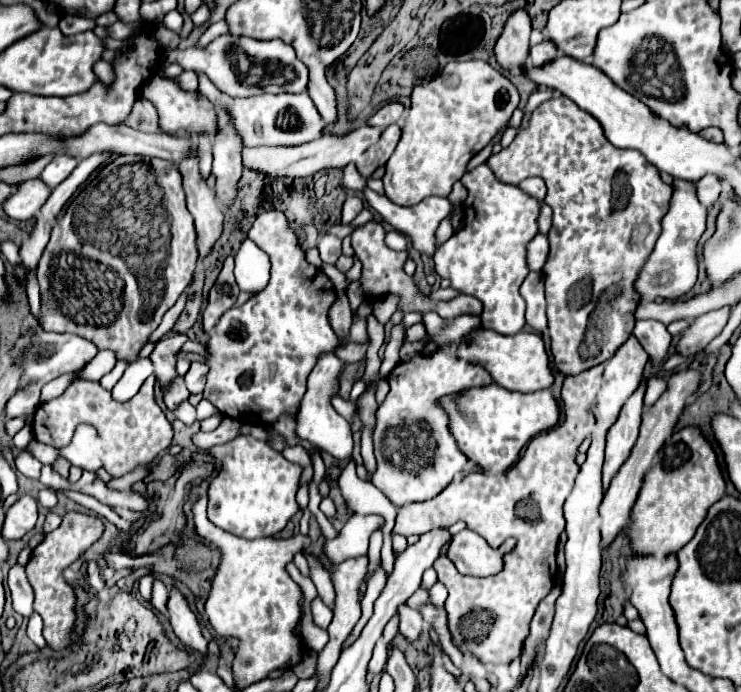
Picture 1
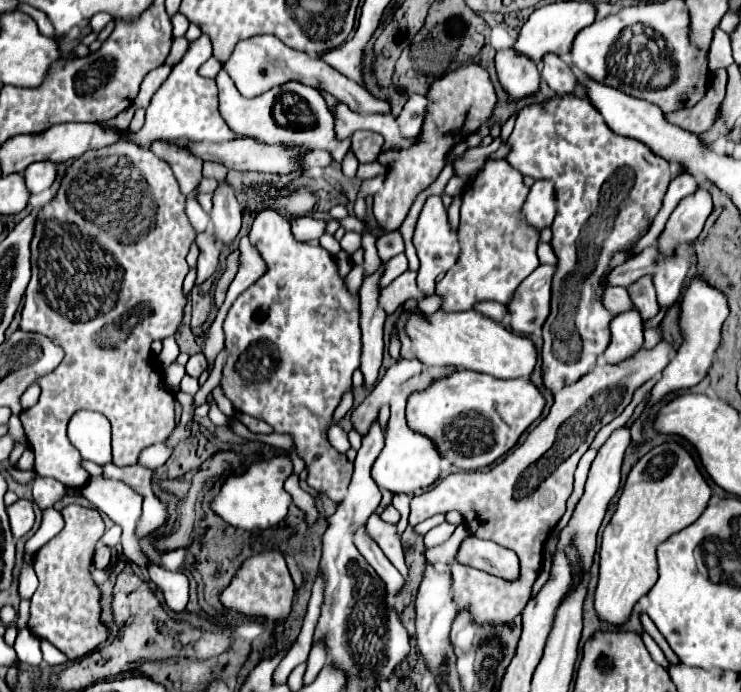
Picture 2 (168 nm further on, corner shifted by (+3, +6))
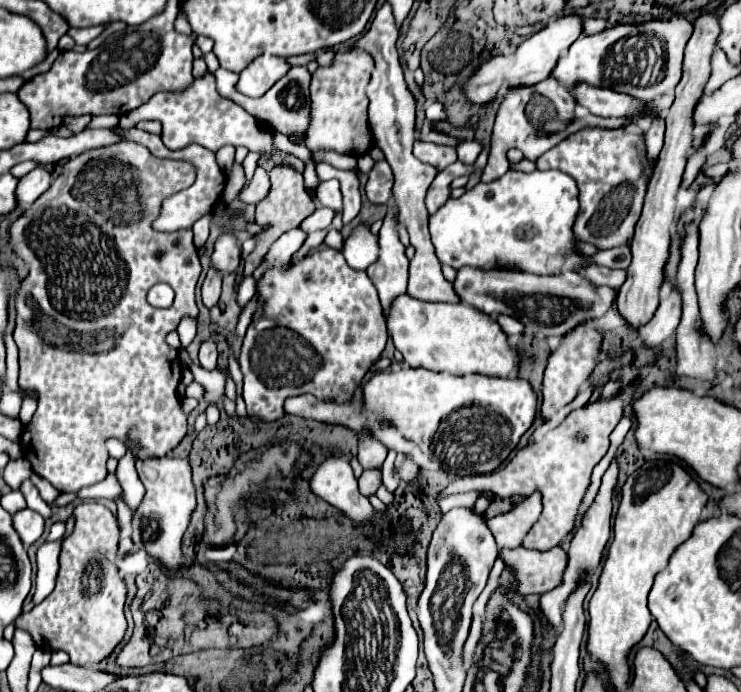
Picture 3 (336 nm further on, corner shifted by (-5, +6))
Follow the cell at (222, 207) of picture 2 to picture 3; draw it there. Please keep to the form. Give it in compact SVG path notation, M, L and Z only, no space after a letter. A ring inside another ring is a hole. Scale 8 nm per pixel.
M221 234L215 244L215 252L211 256L211 266L217 272L229 274L235 272L239 264L241 264L241 248L237 246L237 238L233 234Z

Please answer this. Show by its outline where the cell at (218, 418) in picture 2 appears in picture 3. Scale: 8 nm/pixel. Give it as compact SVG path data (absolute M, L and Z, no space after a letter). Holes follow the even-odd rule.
M185 350L179 352L181 354L181 362L193 372L193 378L205 386L205 400L207 402L213 402L217 406L223 406L221 404L221 396L223 396L223 388L225 388L225 376L219 372L219 370L213 370L213 372L207 372L203 370L199 364L195 364L189 354Z

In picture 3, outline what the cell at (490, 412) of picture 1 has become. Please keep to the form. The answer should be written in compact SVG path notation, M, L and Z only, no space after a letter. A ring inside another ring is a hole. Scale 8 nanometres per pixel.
M405 368L405 370L397 370L397 372L379 372L375 374L365 386L363 386L363 414L369 418L369 420L375 420L379 426L391 426L395 428L405 440L413 442L419 446L419 450L433 462L439 462L441 468L445 472L451 472L455 470L457 476L469 476L469 474L489 474L493 472L495 468L501 466L503 460L507 460L507 456L515 450L519 438L525 434L525 430L533 424L533 418L537 414L537 396L531 388L531 384L527 380L521 380L521 378L489 378L489 376L479 376L479 374L467 374L467 376L453 376L453 374L447 374L447 372L431 372L431 370L425 370L425 368Z

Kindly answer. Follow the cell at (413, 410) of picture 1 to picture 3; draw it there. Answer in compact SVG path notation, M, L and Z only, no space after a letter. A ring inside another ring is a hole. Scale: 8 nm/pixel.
M407 454L405 456L405 462L399 466L399 470L397 470L397 476L401 478L401 480L413 480L413 478L417 478L417 472L419 472L419 466L413 462L413 456L411 454Z

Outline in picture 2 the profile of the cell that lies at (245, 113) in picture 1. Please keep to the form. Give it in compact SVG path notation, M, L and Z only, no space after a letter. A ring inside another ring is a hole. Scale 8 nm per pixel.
M225 70L217 74L217 90L219 90L219 112L223 114L223 120L227 126L239 134L239 136L251 136L265 144L275 142L291 142L291 144L303 144L303 146L319 146L327 148L331 146L331 152L335 154L335 162L343 162L345 154L351 148L351 140L337 140L333 130L333 116L327 110L325 98L299 82L289 82L277 88L271 88L265 94L259 94L255 98L243 98L233 82L225 78Z

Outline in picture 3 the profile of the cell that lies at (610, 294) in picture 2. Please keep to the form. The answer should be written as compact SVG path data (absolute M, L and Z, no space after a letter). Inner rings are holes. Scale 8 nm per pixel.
M463 266L455 276L455 292L463 302L485 314L507 314L525 324L527 330L539 336L561 336L589 320L599 320L615 300L615 290L593 286L577 274L535 276L511 270L481 270Z

